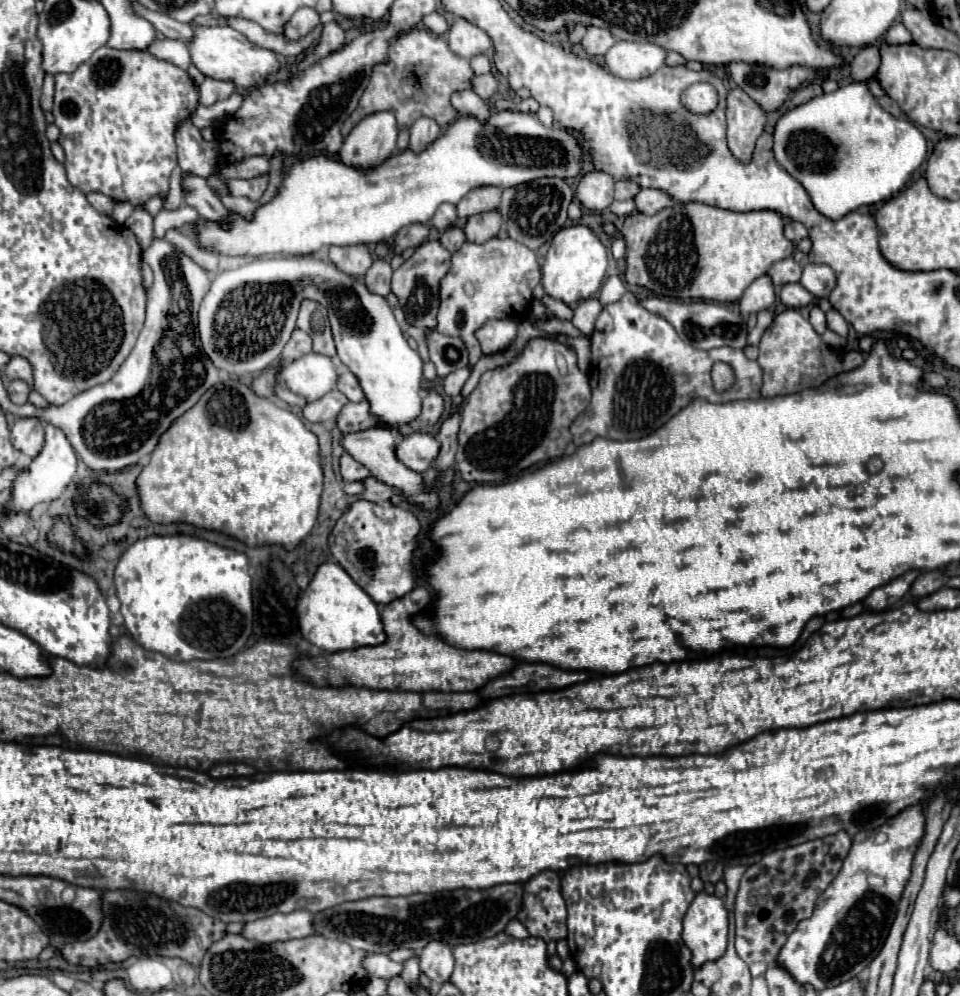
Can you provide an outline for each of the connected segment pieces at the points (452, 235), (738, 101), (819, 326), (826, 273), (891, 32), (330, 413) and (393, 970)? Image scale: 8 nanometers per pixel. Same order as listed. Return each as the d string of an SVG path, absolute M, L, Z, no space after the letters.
M451 226L451 228L447 228L447 230L441 234L439 240L443 242L443 246L445 246L449 252L455 252L455 250L459 250L461 244L465 242L465 232L463 232L463 228L459 228L459 226Z
M731 88L727 94L727 142L729 150L741 162L749 162L755 142L765 128L763 108L749 98L741 88Z
M813 306L813 308L811 308L811 324L813 324L813 328L815 328L819 334L823 334L823 332L827 330L825 314L821 312L821 308L819 308L819 306Z
M807 262L803 266L803 274L799 280L813 296L817 298L827 298L835 286L835 274L829 266L825 264L813 264Z
M895 22L889 30L887 30L887 36L885 40L891 44L891 46L899 46L899 44L909 44L911 42L911 32L901 24L901 22Z
M331 390L329 394L325 394L323 398L307 404L303 408L303 416L309 420L309 422L329 422L333 420L339 410L347 404L347 398L345 394L341 394L339 390Z
M367 952L365 958L361 960L361 964L367 970L369 978L385 978L387 980L395 974L401 974L401 970L403 970L403 966L389 960L387 954L369 954Z

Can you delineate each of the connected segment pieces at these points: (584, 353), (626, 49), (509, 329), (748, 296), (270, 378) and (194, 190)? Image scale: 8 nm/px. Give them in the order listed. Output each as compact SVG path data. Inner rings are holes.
M557 334L557 338L563 340L563 342L567 342L567 344L571 344L575 348L577 358L579 358L579 368L583 372L587 372L589 370L589 354L591 354L589 352L589 338L585 338L585 336L581 336L581 338L567 338L563 334Z
M619 40L605 54L607 68L621 78L645 78L665 64L667 50L651 42L625 42Z
M497 320L497 322L485 322L477 330L477 340L481 344L483 354L493 354L511 344L511 340L517 334L517 326L513 320Z
M765 274L747 286L745 294L739 300L739 310L747 318L747 314L757 314L759 310L771 308L773 302L775 302L775 288L771 278Z
M281 364L279 366L269 366L267 370L255 374L253 382L251 382L251 390L257 396L273 396L273 382L275 382L275 376L279 374L279 370L281 370Z
M181 174L181 188L185 202L193 206L199 212L199 216L219 222L225 220L227 208L221 204L221 200L213 194L213 190L203 178L189 178L189 174Z

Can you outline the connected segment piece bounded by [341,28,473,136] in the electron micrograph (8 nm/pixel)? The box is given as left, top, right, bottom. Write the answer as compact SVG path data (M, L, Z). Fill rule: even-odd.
M411 30L395 38L389 46L387 64L377 64L371 76L367 90L363 92L357 110L345 120L343 136L367 114L377 110L393 110L399 126L411 126L417 118L429 116L437 120L441 126L457 120L459 114L453 110L449 98L457 90L469 88L469 80L473 78L473 70L465 58L457 58L441 36L431 34L429 30Z

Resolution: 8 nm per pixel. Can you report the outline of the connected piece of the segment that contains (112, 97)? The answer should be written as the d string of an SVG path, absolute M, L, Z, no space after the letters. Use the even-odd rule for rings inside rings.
M109 46L99 48L73 74L55 76L53 116L61 132L59 144L67 156L65 170L69 182L85 194L103 192L115 202L127 200L131 204L143 204L151 196L167 196L169 176L177 166L173 134L179 122L189 118L197 106L199 90L181 68L157 60L149 52L113 50Z

